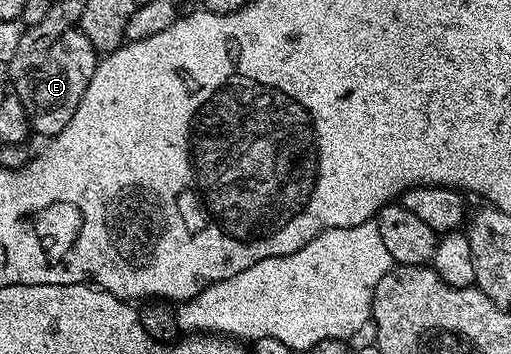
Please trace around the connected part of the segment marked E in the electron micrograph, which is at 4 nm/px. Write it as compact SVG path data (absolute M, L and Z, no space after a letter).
M76 27L65 31L65 35L49 47L38 67L18 78L17 96L27 112L32 134L40 133L43 139L50 139L65 131L65 123L73 119L73 111L77 111L77 103L81 103L81 95L85 95L85 87L89 87L89 79L93 79L93 71L100 60L93 43L89 43L89 39L85 39Z

